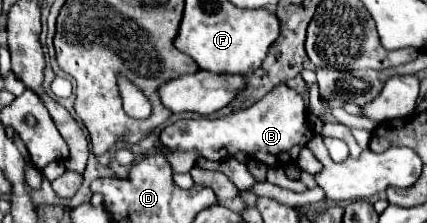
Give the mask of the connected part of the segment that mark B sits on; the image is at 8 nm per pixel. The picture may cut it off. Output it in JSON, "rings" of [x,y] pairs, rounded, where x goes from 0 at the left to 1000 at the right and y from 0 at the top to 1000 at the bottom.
{"rings":[[[642,390],[614,453],[595,462],[571,498],[548,498],[515,534],[445,534],[417,543],[384,570],[375,596],[375,641],[398,677],[468,677],[492,722],[534,713],[553,677],[576,686],[618,740],[674,740],[693,731],[698,686],[735,614],[721,561],[721,498],[712,444],[679,390]]]}

